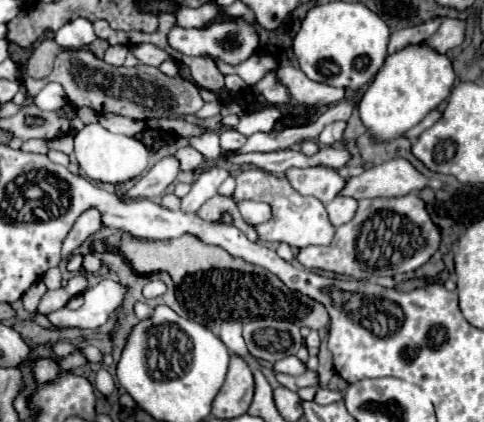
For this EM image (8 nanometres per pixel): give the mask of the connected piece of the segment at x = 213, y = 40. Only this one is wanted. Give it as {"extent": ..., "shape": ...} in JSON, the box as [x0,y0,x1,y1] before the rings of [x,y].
{"extent":[167,16,257,64],"shape":[[[241,16],[233,22],[221,22],[221,24],[213,24],[205,30],[199,28],[173,28],[167,34],[169,46],[177,52],[183,52],[187,56],[217,56],[221,62],[225,64],[241,64],[245,62],[251,54],[257,52],[257,34],[255,28],[249,24],[247,16]]]}

